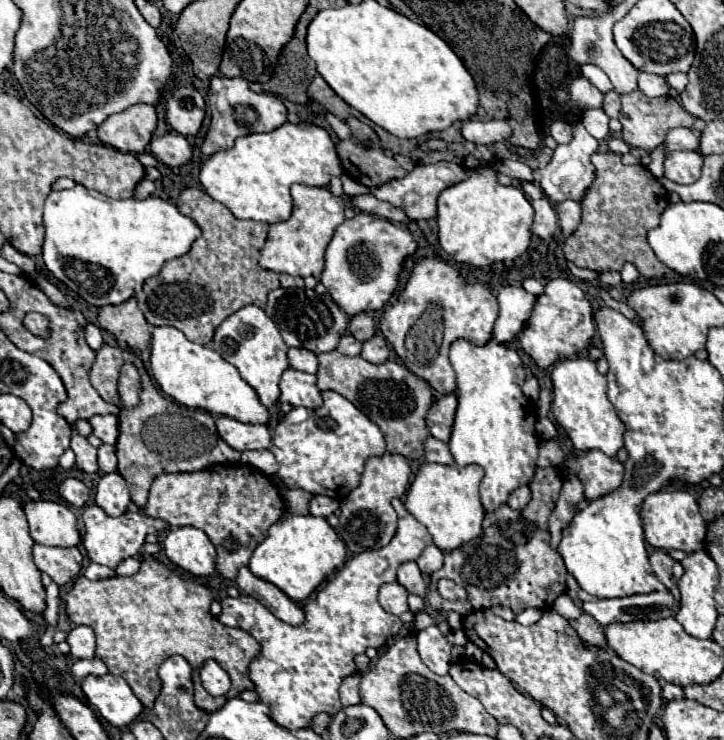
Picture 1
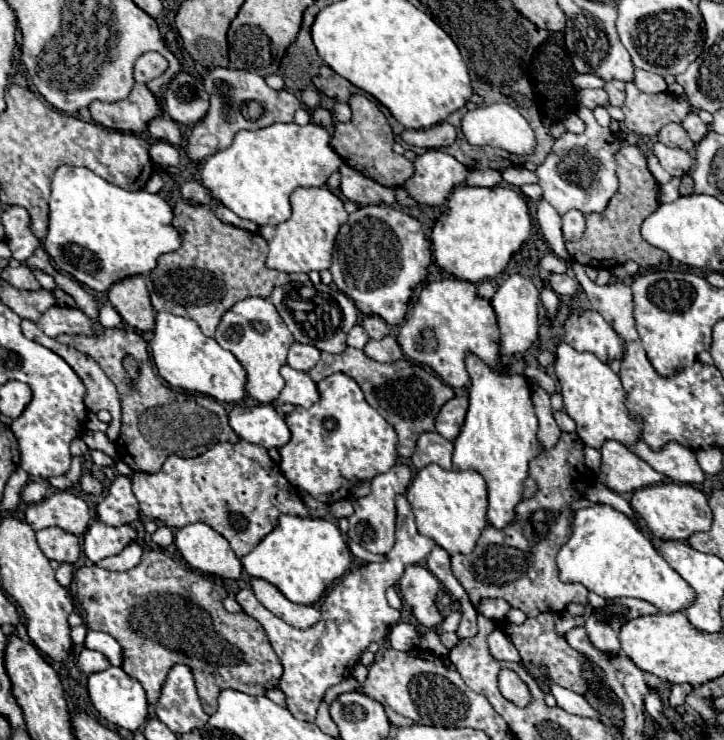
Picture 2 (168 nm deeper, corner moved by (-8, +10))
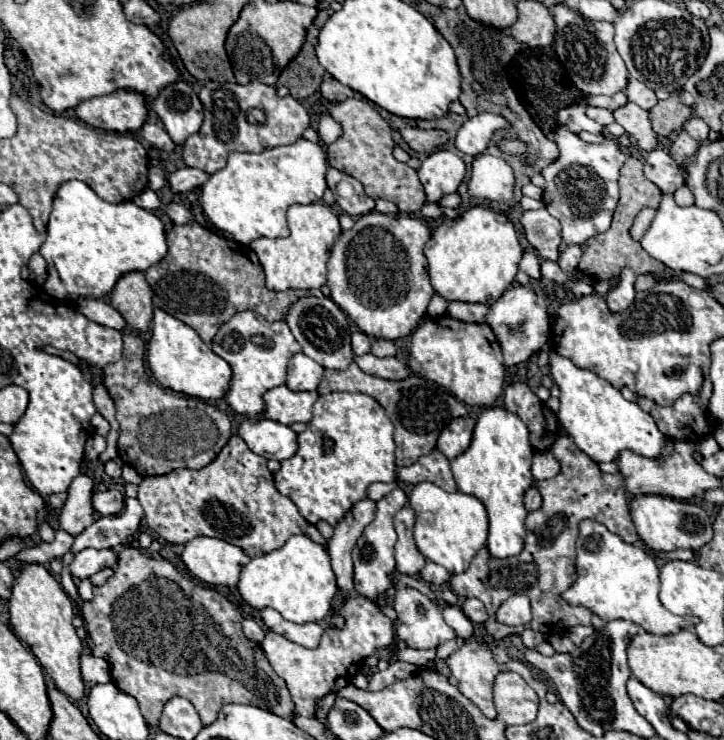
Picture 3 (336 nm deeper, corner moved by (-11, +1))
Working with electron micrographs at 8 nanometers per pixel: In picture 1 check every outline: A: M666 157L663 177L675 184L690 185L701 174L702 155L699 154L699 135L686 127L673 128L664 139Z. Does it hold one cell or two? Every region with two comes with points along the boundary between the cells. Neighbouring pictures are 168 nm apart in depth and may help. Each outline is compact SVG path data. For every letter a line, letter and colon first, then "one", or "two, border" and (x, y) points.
A: two, border (698, 151), (677, 150), (671, 151), (666, 156)

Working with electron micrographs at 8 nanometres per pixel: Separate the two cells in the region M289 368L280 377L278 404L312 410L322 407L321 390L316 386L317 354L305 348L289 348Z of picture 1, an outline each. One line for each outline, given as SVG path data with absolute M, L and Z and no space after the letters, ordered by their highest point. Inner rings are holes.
M289 348L287 353L289 368L316 375L318 371L317 354L305 348Z
M287 368L280 377L278 404L304 407L312 410L322 407L321 390L316 386L316 376Z

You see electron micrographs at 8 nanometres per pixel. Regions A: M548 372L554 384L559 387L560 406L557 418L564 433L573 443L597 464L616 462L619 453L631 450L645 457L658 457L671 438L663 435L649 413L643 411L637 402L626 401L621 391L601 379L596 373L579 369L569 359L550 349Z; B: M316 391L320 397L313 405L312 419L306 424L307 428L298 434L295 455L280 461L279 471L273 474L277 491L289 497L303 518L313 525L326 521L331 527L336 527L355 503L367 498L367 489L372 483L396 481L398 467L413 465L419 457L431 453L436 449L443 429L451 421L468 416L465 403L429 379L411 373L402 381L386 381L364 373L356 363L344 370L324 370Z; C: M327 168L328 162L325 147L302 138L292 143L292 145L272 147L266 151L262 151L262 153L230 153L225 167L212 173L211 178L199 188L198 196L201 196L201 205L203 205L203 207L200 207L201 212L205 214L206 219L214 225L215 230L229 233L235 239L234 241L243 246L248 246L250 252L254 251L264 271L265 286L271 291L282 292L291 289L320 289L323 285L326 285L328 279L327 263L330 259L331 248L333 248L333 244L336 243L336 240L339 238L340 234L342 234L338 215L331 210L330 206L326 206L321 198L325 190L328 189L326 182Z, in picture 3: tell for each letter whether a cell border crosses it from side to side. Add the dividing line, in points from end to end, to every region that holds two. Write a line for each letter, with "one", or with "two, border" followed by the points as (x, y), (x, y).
A: one
B: two, border (320, 395), (334, 391), (358, 391), (372, 396), (393, 426), (394, 462), (397, 467)
C: two, border (321, 202), (293, 204), (285, 213), (289, 231), (286, 236), (261, 236), (248, 245)

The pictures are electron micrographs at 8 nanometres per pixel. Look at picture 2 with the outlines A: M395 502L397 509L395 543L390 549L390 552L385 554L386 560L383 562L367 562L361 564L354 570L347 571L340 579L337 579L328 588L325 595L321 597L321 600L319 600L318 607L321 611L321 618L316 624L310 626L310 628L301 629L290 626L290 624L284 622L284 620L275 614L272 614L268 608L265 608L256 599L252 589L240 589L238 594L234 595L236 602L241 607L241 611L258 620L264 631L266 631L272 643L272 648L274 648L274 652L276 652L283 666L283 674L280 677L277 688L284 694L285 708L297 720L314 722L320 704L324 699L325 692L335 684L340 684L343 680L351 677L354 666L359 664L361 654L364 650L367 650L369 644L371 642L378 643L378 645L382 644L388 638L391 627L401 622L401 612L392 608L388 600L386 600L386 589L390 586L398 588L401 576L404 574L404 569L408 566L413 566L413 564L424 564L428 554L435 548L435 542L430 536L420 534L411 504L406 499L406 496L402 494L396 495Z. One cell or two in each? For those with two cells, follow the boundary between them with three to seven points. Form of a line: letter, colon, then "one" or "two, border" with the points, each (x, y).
A: one

